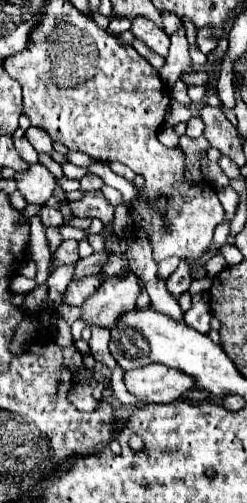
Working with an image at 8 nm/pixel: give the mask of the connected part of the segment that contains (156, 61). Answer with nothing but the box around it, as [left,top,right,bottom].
[131,38,165,68]

